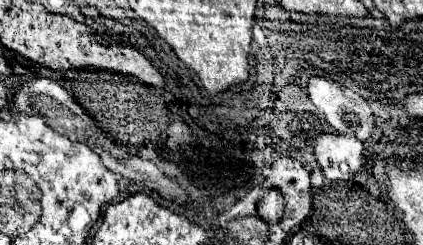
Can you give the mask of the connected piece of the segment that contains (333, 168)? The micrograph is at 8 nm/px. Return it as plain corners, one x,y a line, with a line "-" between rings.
318,132
314,138
314,156
330,180
348,180
362,170
364,144
354,136

